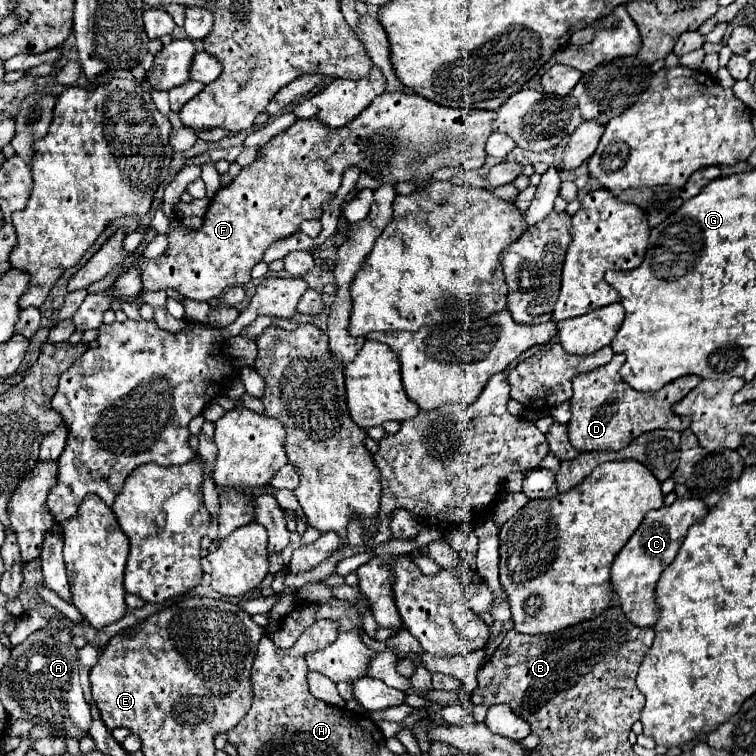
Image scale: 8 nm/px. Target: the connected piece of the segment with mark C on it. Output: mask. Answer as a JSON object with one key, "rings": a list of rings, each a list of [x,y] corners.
{"rings":[[[677,498],[671,506],[663,506],[659,510],[651,510],[623,550],[617,554],[611,570],[611,584],[615,590],[615,598],[621,602],[625,616],[635,626],[653,626],[659,618],[659,608],[655,602],[655,584],[661,572],[673,562],[679,552],[679,546],[691,524],[701,520],[709,512],[709,506],[697,498]]]}

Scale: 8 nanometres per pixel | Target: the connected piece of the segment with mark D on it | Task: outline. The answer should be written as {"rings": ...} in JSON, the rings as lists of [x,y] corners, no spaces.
{"rings":[[[615,354],[613,360],[597,370],[591,370],[591,372],[585,372],[585,374],[579,374],[573,378],[573,398],[571,398],[571,412],[573,412],[573,418],[569,422],[569,442],[575,450],[579,452],[603,452],[603,450],[621,450],[625,446],[631,444],[631,440],[635,440],[637,436],[645,434],[645,432],[651,432],[651,430],[677,430],[677,432],[683,432],[685,428],[689,428],[689,418],[683,418],[683,416],[677,416],[671,406],[685,398],[699,382],[701,378],[699,376],[681,376],[673,382],[669,382],[667,386],[663,386],[661,390],[657,392],[651,392],[651,394],[645,394],[645,392],[637,392],[633,388],[629,388],[629,384],[625,384],[619,376],[619,368],[625,364],[625,356],[623,354]]]}

